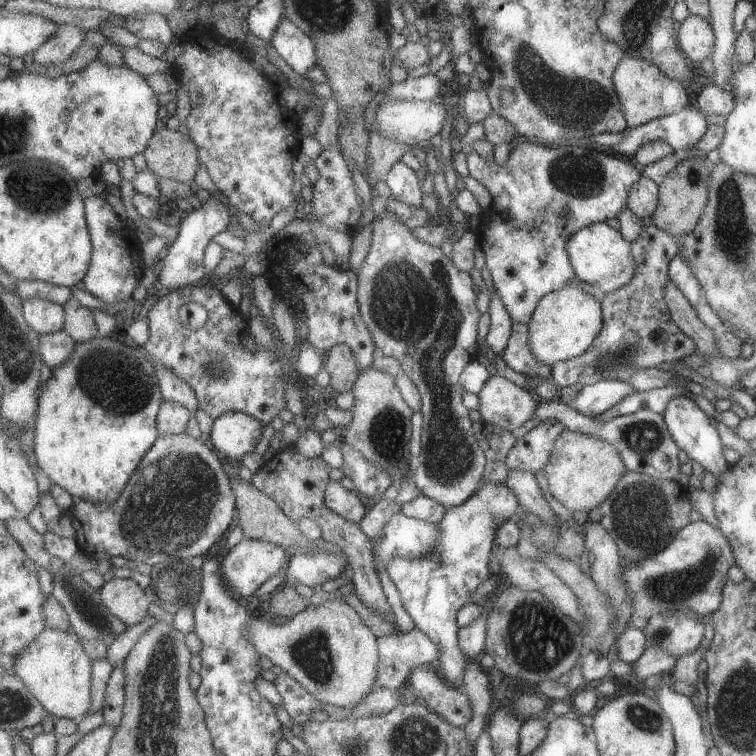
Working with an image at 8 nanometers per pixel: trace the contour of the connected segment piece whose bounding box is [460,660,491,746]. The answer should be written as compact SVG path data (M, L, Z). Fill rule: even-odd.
M477 660L467 661L460 686L460 691L467 695L472 708L471 718L464 726L464 730L473 746L483 728L486 730L483 717L487 714L487 707L491 701L485 673L486 670L481 668Z

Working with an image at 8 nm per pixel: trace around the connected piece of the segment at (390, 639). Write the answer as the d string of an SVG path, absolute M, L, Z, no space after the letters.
M415 627L411 632L402 635L384 635L378 638L378 647L380 648L381 666L378 672L378 681L375 690L387 687L390 689L401 689L406 681L409 684L411 670L416 666L435 664L440 655L438 646L431 642L431 638L419 627Z

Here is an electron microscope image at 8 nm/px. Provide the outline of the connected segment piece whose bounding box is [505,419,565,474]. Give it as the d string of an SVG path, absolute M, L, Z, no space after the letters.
M558 420L541 421L516 439L507 453L505 464L509 469L523 469L534 474L545 466L553 443L564 430Z

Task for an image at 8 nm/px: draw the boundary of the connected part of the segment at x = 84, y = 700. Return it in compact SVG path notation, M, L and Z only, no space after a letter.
M47 627L14 659L13 670L35 693L43 706L54 716L80 720L93 705L92 678L94 660L87 654L81 638L73 631Z

